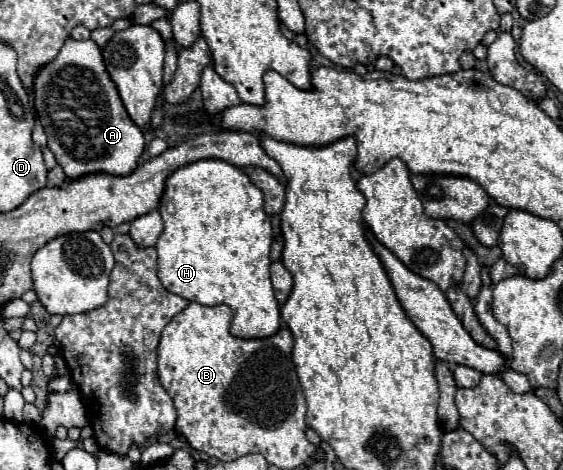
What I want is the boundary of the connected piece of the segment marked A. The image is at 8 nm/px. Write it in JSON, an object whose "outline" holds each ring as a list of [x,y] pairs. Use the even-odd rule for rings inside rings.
{"outline":[[[69,36],[59,56],[35,74],[33,96],[39,122],[47,134],[47,148],[55,154],[67,178],[81,178],[93,172],[127,176],[135,170],[145,150],[145,138],[141,128],[129,118],[93,40],[73,40]],[[69,80],[79,86],[69,86]]]}

